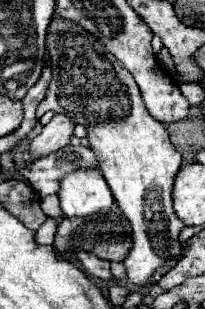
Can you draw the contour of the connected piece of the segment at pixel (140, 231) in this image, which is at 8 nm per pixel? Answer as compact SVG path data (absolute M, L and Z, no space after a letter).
M52 16L48 34L46 34L46 50L48 50L48 62L52 68L52 80L48 82L46 98L38 106L38 118L54 108L62 108L64 114L68 114L72 120L82 124L88 130L88 142L92 150L98 156L100 172L106 178L114 200L122 208L124 216L130 220L134 230L134 246L124 260L128 280L132 284L148 284L152 278L152 272L164 266L164 262L174 260L182 252L182 244L178 242L178 234L184 228L182 222L176 218L172 208L172 184L176 178L176 172L180 170L182 156L180 152L170 144L168 130L162 122L154 120L150 112L146 110L140 88L134 82L132 74L116 62L116 58L106 50L104 44L98 42L92 34L88 34L82 26L76 22L64 20L60 16Z

